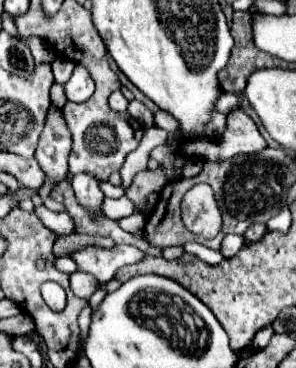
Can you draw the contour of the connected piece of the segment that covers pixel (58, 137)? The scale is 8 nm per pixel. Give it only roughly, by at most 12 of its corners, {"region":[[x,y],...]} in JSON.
{"region":[[50,105],[36,159],[46,173],[38,190],[43,204],[63,212],[50,198],[68,177],[72,133],[64,115]]}

